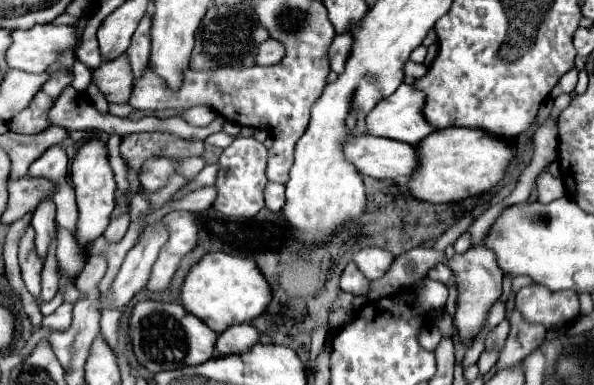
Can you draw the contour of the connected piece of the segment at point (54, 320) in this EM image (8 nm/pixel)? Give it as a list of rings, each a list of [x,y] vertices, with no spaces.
[[[62,303],[52,315],[42,319],[42,327],[50,327],[52,331],[66,331],[72,323],[72,305]]]

